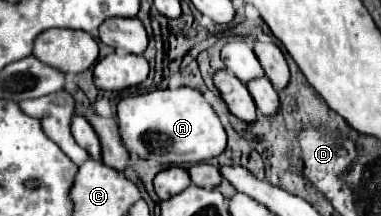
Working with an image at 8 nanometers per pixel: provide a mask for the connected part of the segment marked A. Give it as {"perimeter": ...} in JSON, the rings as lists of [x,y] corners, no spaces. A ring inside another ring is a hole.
{"perimeter":[[[190,87],[128,95],[120,99],[116,119],[124,147],[130,153],[136,153],[142,159],[152,159],[160,165],[194,165],[218,157],[226,149],[226,131],[218,115],[204,95]]]}

